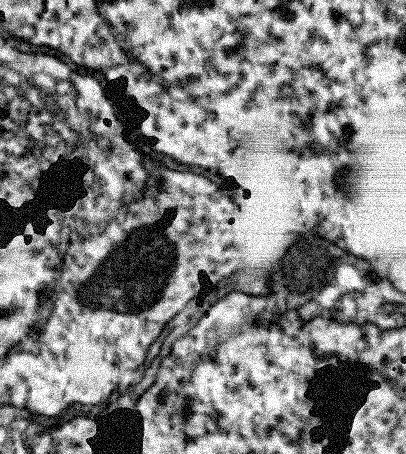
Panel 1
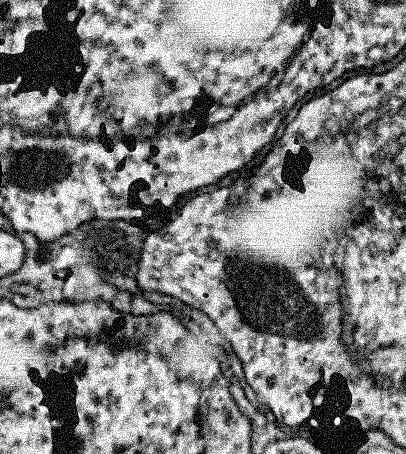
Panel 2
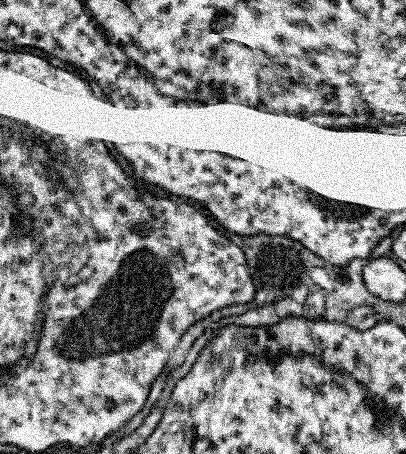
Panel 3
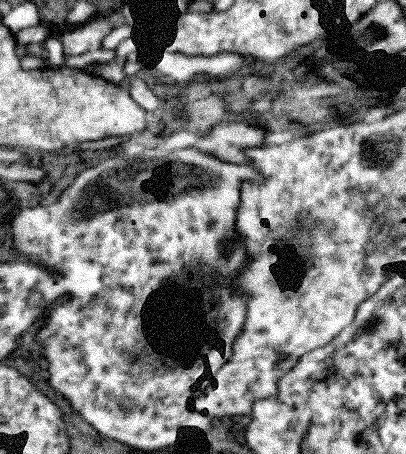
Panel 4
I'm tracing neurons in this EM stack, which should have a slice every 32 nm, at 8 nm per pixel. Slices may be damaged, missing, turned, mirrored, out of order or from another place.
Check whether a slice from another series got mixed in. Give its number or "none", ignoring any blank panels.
4

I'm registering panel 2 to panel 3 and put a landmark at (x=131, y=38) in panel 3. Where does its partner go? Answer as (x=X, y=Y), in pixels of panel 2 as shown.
(x=264, y=67)

